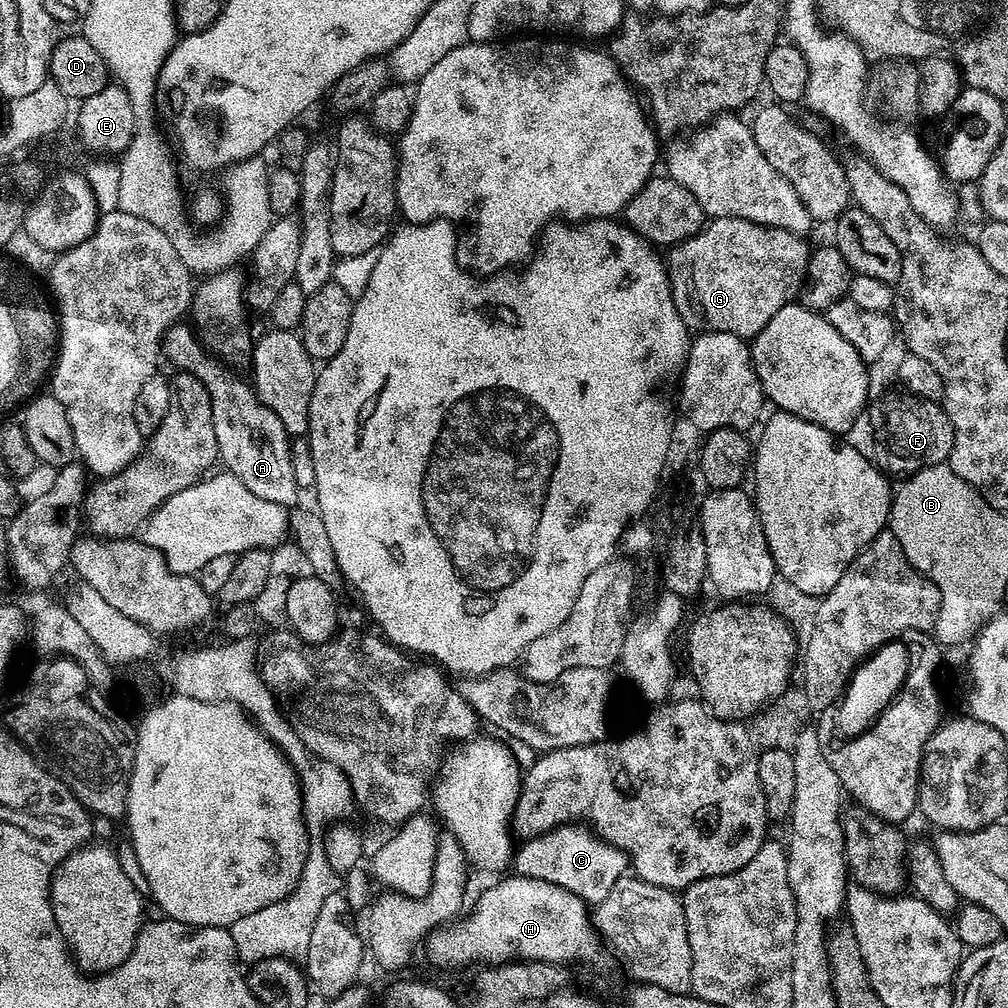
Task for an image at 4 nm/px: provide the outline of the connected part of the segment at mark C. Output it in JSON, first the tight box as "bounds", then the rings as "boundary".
{"bounds":[514,823,630,906],"boundary":[[[570,823],[523,841],[515,849],[514,868],[519,875],[560,886],[585,904],[595,906],[602,903],[610,890],[614,890],[614,882],[629,871],[630,861],[623,852],[600,839],[587,827]]]}

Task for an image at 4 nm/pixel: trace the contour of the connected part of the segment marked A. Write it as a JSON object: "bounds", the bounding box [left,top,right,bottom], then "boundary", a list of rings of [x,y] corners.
{"bounds":[190,355,298,507],"boundary":[[[211,355],[204,372],[190,373],[210,394],[219,459],[223,467],[258,498],[293,507],[297,505],[294,503],[298,500],[298,482],[290,452],[290,435],[280,417],[262,403],[253,387],[230,371],[222,360]]]}

